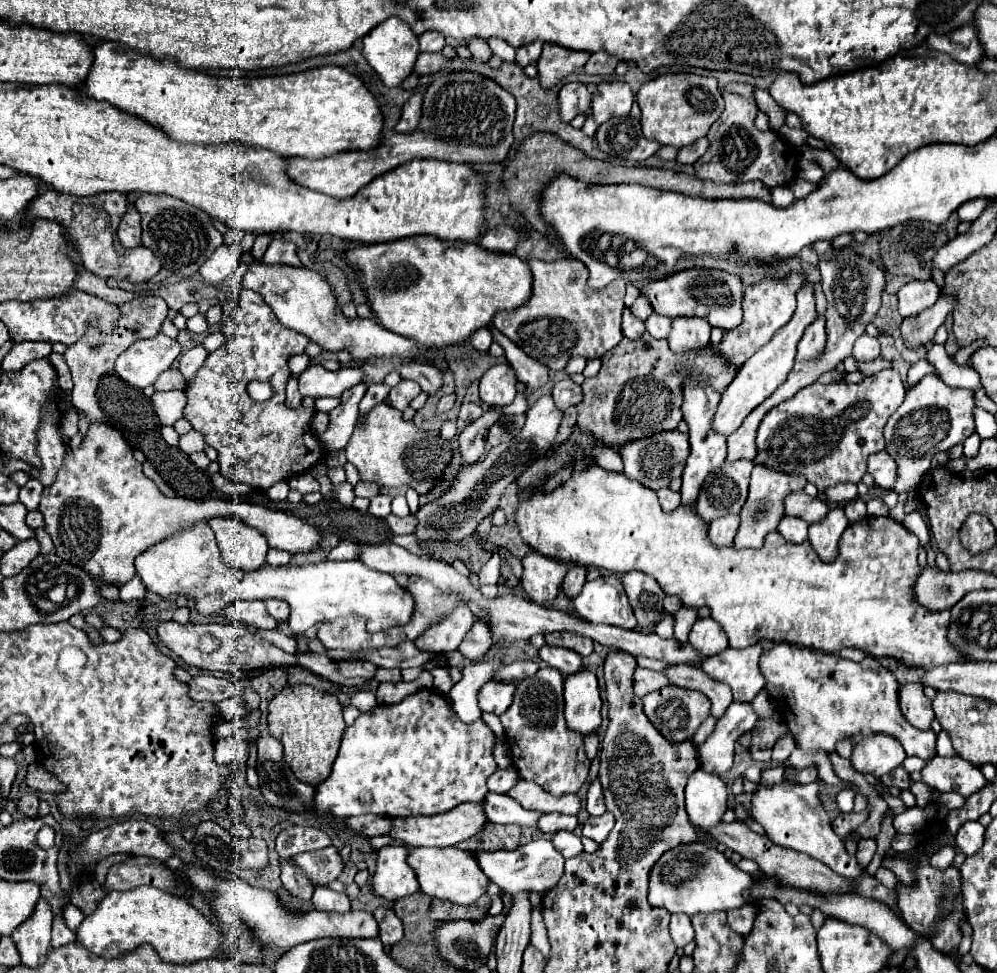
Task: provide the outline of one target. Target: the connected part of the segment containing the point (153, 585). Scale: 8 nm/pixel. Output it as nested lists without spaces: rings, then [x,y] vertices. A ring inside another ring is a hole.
[[[199,523],[193,529],[165,539],[141,553],[135,559],[135,567],[147,591],[161,597],[195,597],[195,607],[203,615],[219,613],[227,603],[239,599],[283,599],[291,607],[287,623],[293,635],[301,635],[307,629],[325,621],[335,621],[337,617],[365,617],[369,633],[405,627],[413,619],[413,595],[391,575],[371,571],[359,561],[321,561],[303,567],[265,565],[253,573],[243,573],[225,565],[219,557],[221,553],[213,531],[207,523]]]

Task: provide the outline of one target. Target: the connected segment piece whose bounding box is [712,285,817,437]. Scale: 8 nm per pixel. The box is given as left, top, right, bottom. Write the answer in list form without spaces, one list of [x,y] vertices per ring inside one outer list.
[[[805,285],[805,287],[801,287],[797,291],[797,309],[795,309],[791,321],[785,327],[781,327],[773,335],[773,339],[767,345],[763,345],[749,361],[745,361],[745,365],[739,369],[737,377],[733,379],[733,383],[723,391],[721,405],[717,407],[717,413],[715,413],[712,423],[715,432],[721,433],[725,437],[735,433],[741,427],[743,419],[759,403],[763,403],[767,397],[771,397],[781,383],[787,381],[787,375],[789,375],[789,371],[793,369],[793,363],[795,363],[797,343],[799,343],[805,327],[809,323],[813,323],[815,315],[817,315],[817,311],[815,311],[815,299],[813,299],[813,285]]]

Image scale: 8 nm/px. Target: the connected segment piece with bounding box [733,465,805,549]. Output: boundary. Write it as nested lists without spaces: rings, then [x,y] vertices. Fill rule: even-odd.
[[[755,465],[751,471],[751,485],[749,485],[749,497],[739,513],[741,517],[741,525],[737,529],[737,537],[733,541],[735,549],[761,549],[765,535],[775,531],[779,521],[785,517],[785,507],[783,501],[785,497],[789,497],[789,493],[801,491],[805,487],[805,479],[803,477],[793,477],[787,473],[779,473],[779,471],[771,471],[763,465]]]

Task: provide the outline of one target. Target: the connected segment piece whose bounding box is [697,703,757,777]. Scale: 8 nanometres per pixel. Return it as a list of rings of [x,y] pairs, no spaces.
[[[733,703],[725,715],[717,721],[715,731],[707,737],[705,743],[697,745],[699,769],[713,773],[717,777],[725,775],[733,765],[733,747],[741,733],[753,729],[757,715],[749,703]]]

